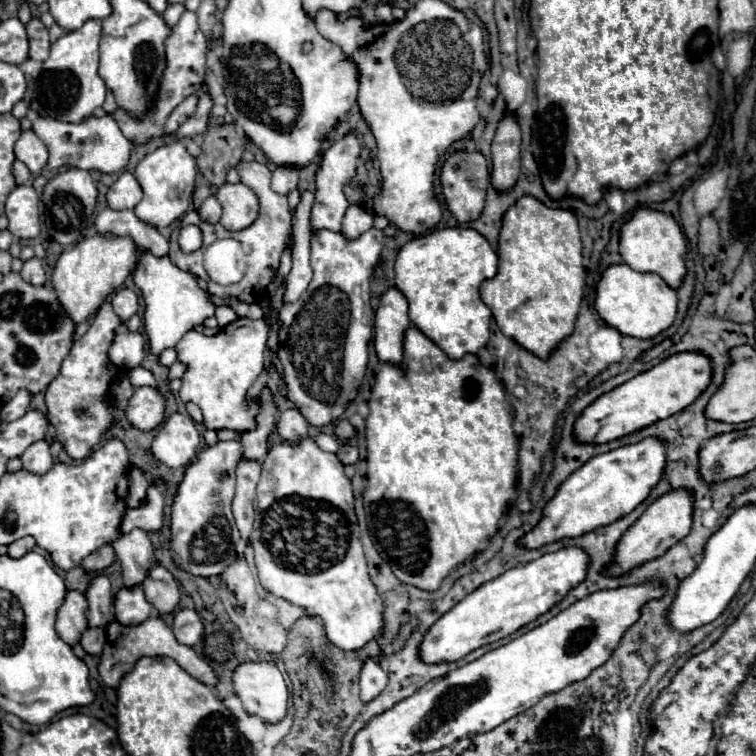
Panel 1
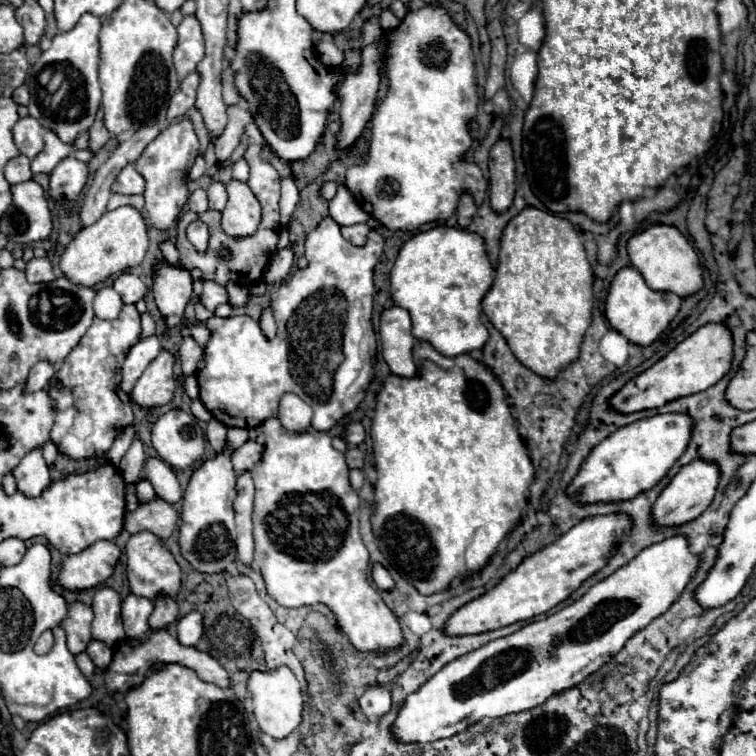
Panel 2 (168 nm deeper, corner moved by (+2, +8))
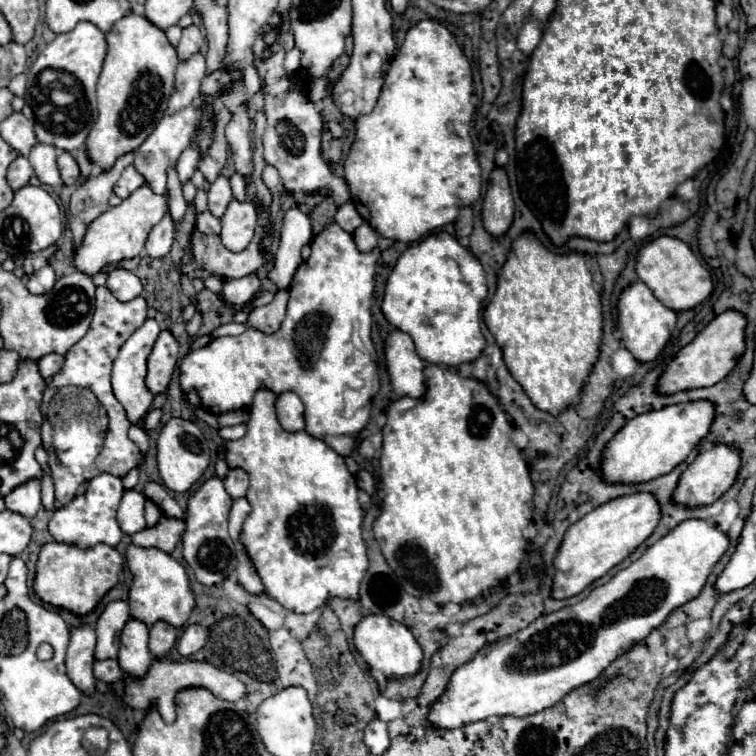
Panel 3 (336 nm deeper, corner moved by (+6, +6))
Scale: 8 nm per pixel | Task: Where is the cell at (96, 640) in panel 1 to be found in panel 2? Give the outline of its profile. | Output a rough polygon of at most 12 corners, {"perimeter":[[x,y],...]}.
{"perimeter":[[90,640],[86,652],[92,662],[106,668],[112,660],[112,648],[100,640]]}

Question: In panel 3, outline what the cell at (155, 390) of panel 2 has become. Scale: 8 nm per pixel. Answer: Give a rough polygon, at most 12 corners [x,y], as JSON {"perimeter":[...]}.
{"perimeter":[[170,330],[158,334],[148,358],[146,386],[166,392],[178,362]]}

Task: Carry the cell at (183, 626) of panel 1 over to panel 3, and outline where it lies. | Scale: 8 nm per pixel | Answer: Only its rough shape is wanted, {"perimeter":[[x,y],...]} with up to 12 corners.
{"perimeter":[[186,626],[178,638],[178,652],[192,656],[204,648],[208,630]]}

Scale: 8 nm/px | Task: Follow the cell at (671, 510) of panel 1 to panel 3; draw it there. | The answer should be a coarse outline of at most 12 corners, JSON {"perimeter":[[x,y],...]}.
{"perimeter":[[740,448],[698,454],[680,476],[676,502],[708,506],[736,482]]}

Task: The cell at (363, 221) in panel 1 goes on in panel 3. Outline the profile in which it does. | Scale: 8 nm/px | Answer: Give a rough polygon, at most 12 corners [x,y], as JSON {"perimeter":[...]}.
{"perimeter":[[364,222],[352,234],[360,252],[376,248],[378,234]]}

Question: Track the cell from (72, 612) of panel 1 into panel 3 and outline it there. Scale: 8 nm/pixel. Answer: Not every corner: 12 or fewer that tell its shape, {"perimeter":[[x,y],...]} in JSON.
{"perimeter":[[92,626],[72,630],[66,668],[74,686],[96,692],[92,674],[96,634]]}

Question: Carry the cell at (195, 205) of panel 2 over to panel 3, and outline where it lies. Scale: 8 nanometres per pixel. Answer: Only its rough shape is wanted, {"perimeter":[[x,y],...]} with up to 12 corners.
{"perimeter":[[208,212],[196,214],[202,234],[220,234],[220,220]]}

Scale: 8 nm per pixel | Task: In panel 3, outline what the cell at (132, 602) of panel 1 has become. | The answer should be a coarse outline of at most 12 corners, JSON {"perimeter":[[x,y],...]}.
{"perimeter":[[130,620],[120,636],[118,664],[132,678],[152,666],[148,626]]}

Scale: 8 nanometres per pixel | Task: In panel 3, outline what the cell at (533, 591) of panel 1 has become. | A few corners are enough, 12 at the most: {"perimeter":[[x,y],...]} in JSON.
{"perimeter":[[620,496],[564,534],[552,596],[570,598],[630,556],[662,508]]}

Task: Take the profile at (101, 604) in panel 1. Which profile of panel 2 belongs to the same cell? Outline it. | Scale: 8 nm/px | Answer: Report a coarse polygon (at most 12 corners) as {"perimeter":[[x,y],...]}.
{"perimeter":[[94,594],[92,638],[108,646],[124,640],[120,594]]}

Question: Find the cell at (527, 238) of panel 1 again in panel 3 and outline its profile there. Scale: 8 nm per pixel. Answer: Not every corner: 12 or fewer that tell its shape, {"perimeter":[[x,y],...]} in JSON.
{"perimeter":[[512,244],[484,324],[538,410],[580,404],[600,356],[582,254]]}

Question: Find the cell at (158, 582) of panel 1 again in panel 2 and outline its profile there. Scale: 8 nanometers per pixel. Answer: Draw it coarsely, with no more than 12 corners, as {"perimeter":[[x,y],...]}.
{"perimeter":[[170,596],[154,600],[150,628],[164,628],[178,618]]}

